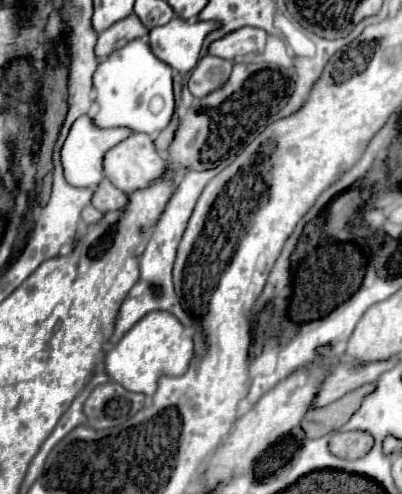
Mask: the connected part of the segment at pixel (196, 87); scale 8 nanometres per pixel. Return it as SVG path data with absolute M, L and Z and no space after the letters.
M206 54L192 70L192 76L188 82L190 92L196 98L204 98L214 90L222 88L232 72L232 66L234 66L234 60L224 60L224 58Z

